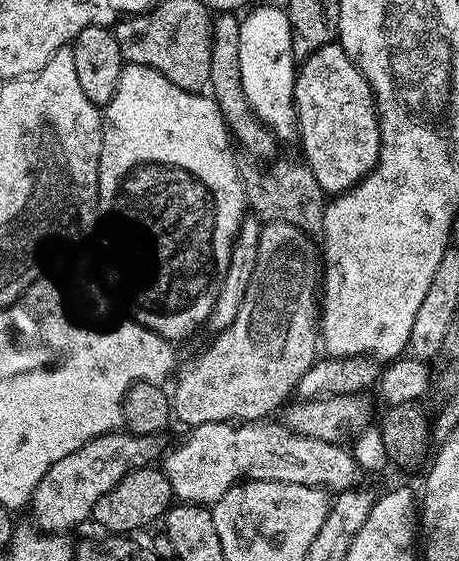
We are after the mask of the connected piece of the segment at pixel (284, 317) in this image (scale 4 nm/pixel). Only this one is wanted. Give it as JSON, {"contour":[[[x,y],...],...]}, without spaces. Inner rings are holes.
{"contour":[[[268,222],[263,225],[260,232],[260,240],[258,241],[256,272],[252,276],[252,284],[244,296],[244,304],[240,308],[240,312],[236,314],[236,320],[227,330],[221,331],[217,335],[218,339],[199,356],[198,363],[191,370],[183,372],[178,380],[178,387],[172,390],[173,417],[177,421],[182,421],[186,425],[186,428],[203,426],[204,424],[212,424],[213,422],[233,423],[235,420],[245,420],[248,422],[266,420],[273,415],[270,414],[273,410],[279,409],[278,411],[281,411],[291,401],[292,395],[297,391],[300,380],[304,376],[304,372],[308,372],[308,368],[314,366],[320,354],[320,326],[318,321],[320,318],[320,287],[324,282],[324,258],[320,253],[319,243],[317,246],[314,242],[317,241],[311,235],[305,234],[303,230],[287,222]]]}

